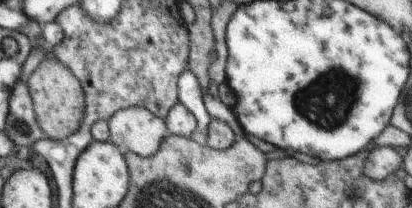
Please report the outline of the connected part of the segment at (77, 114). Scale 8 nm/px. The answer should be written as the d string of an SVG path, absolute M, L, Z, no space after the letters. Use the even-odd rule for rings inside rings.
M52 55L44 58L27 80L38 126L49 139L65 139L74 134L83 121L85 96L80 81L65 64Z

